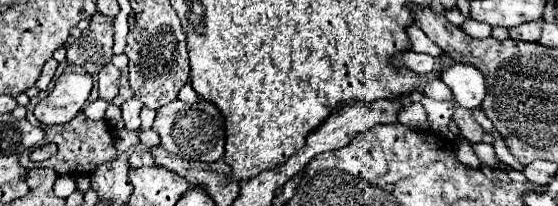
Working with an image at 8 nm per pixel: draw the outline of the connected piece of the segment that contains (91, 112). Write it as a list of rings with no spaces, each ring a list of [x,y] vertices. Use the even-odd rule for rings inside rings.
[[[95,100],[93,104],[89,104],[87,108],[83,108],[83,116],[87,118],[87,120],[103,120],[103,116],[105,116],[105,108],[109,106],[109,102],[105,102],[105,100]]]

